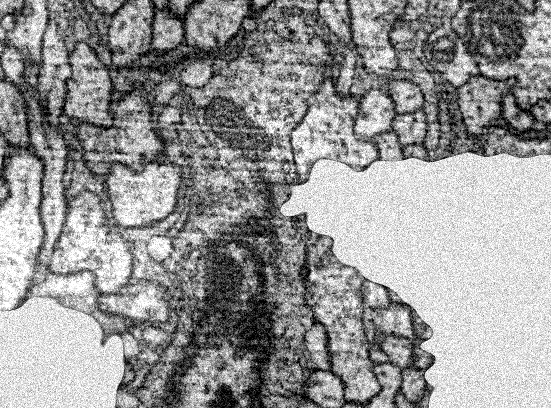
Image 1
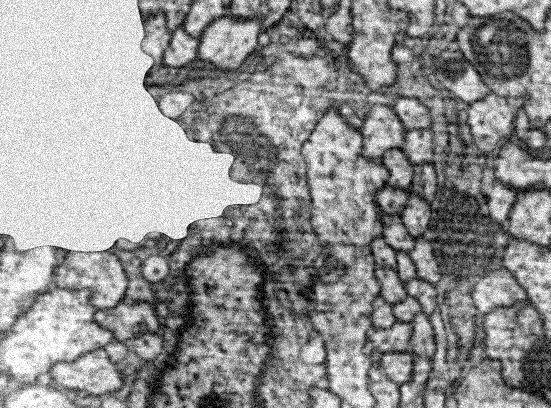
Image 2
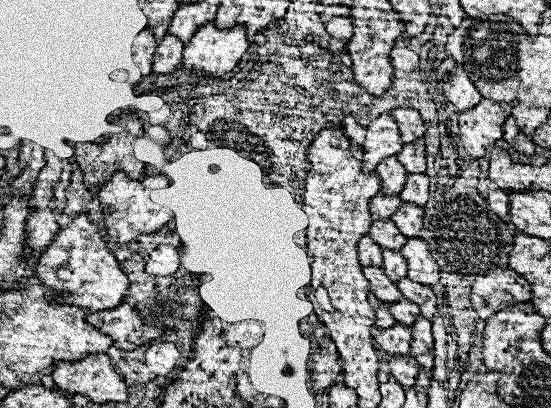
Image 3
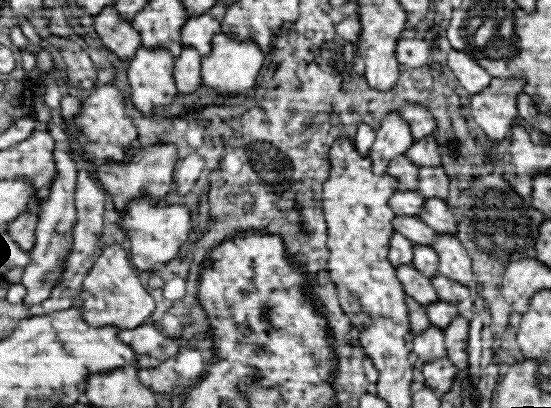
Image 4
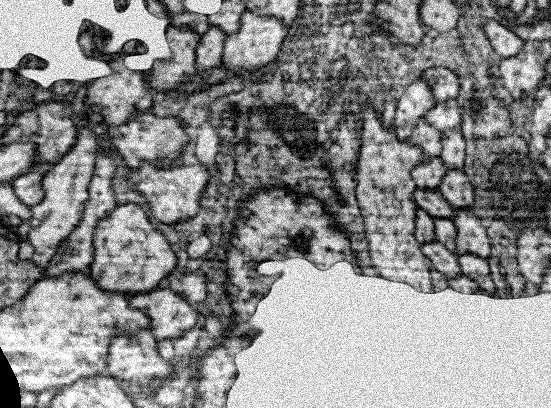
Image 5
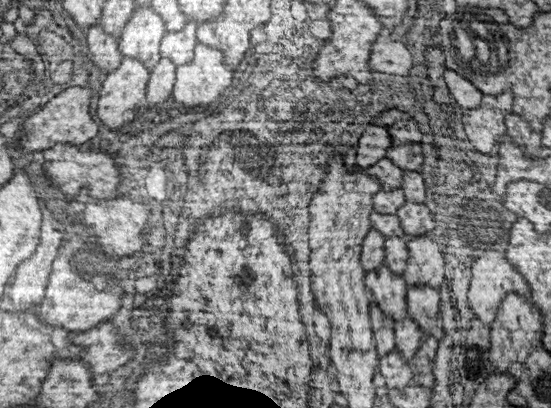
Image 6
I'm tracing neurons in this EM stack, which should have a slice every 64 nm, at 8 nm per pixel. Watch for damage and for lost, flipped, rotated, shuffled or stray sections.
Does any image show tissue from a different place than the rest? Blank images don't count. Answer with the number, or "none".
none

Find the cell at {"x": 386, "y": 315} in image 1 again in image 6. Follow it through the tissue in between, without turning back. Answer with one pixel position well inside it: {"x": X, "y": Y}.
{"x": 398, "y": 375}

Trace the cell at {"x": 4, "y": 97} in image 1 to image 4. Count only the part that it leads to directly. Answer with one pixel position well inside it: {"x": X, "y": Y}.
{"x": 34, "y": 159}

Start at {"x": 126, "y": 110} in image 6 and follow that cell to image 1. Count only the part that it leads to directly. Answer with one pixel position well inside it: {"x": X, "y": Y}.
{"x": 130, "y": 33}

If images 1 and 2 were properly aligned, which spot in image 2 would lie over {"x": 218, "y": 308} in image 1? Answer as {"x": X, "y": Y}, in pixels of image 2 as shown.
{"x": 208, "y": 320}

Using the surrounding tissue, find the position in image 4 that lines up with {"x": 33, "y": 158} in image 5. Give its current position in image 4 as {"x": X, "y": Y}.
{"x": 20, "y": 200}

